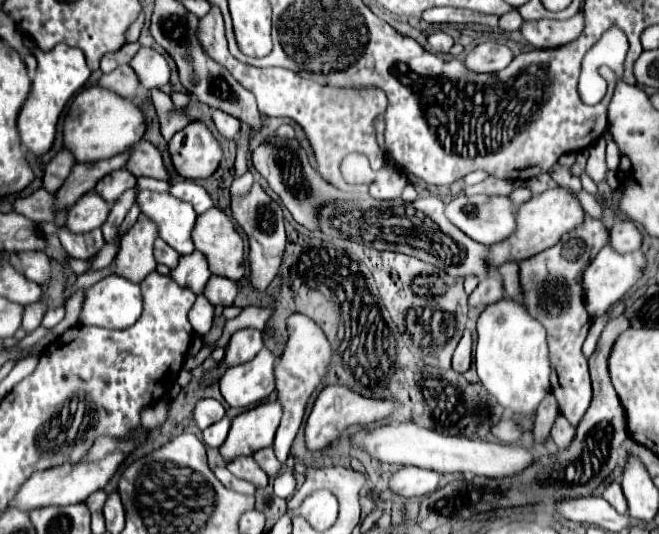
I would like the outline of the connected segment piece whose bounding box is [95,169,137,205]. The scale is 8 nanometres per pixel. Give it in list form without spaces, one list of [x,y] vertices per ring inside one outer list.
[[[119,169],[113,171],[111,175],[105,175],[103,181],[97,183],[95,191],[107,201],[107,203],[115,203],[127,189],[133,189],[137,185],[135,175],[131,175],[127,169]]]

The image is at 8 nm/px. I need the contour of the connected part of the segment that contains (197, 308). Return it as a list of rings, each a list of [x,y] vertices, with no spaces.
[[[203,295],[197,296],[193,309],[189,311],[189,321],[197,335],[207,335],[214,319],[214,306]]]

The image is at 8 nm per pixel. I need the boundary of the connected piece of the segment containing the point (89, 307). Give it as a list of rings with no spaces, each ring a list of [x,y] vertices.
[[[109,275],[103,281],[87,289],[87,297],[83,303],[83,311],[79,315],[79,323],[99,325],[107,329],[127,329],[141,317],[141,313],[143,313],[143,295],[141,295],[139,283],[133,283],[119,275]]]

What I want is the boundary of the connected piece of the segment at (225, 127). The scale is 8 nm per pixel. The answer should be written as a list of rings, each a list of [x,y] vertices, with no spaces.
[[[215,109],[215,111],[213,111],[213,121],[215,121],[219,133],[221,133],[223,137],[227,137],[227,139],[235,139],[237,133],[239,133],[239,129],[241,129],[241,121],[235,119],[233,115],[221,111],[221,109]]]

